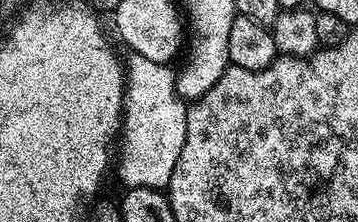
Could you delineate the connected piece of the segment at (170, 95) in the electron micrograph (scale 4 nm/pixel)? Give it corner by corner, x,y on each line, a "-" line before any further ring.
134,53
129,57
123,63
125,95
119,130
121,156
118,159
116,156
115,171
117,167
117,175
126,188
165,189
187,137
187,103
177,89
177,76
170,64
155,64

